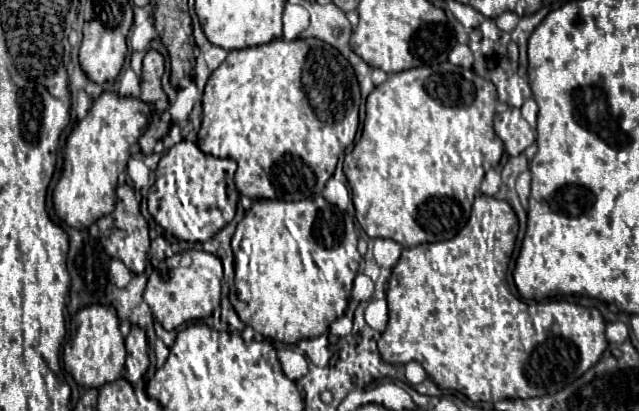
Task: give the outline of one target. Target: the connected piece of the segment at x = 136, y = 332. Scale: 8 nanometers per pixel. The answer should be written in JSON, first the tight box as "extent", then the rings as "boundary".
{"extent":[124,327,148,385],"boundary":[[[132,327],[126,337],[126,369],[124,377],[136,385],[136,381],[148,369],[148,341],[146,333],[140,327]]]}

